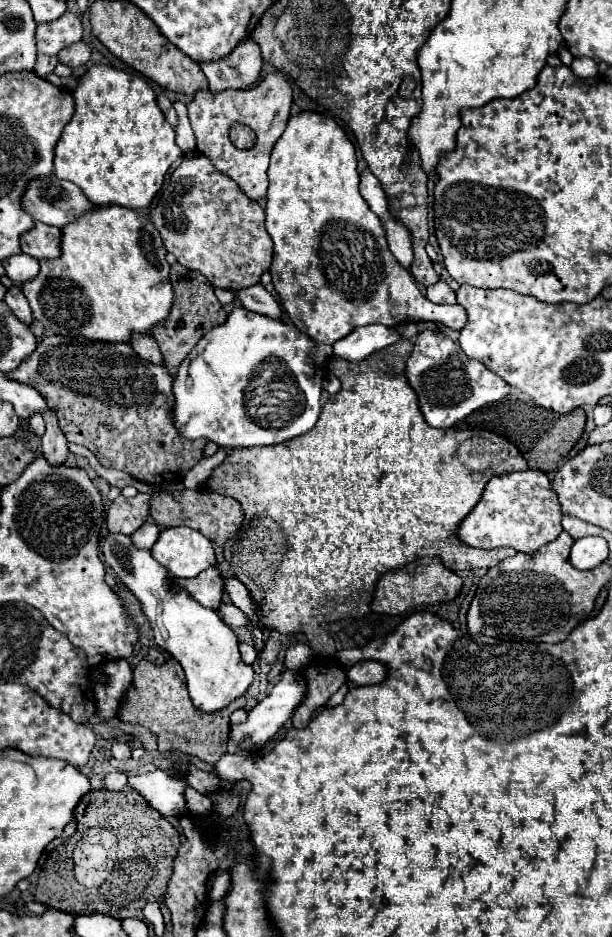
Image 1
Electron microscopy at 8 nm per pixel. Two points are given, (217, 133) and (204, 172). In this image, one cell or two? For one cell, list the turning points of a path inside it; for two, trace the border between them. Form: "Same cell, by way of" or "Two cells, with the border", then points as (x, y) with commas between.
Two cells, with the border (195, 150), (205, 155), (205, 158), (209, 159), (209, 162), (216, 171), (235, 181), (248, 199), (258, 202)

